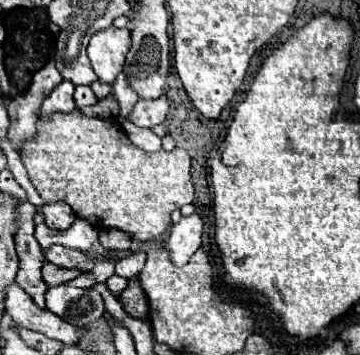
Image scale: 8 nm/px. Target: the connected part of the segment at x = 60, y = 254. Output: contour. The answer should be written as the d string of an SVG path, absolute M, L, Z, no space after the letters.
M51 245L49 249L43 251L45 259L49 263L55 263L59 267L81 267L83 273L89 273L93 267L95 267L95 259L89 259L85 253L81 251L75 251L75 249L67 249L63 245Z

